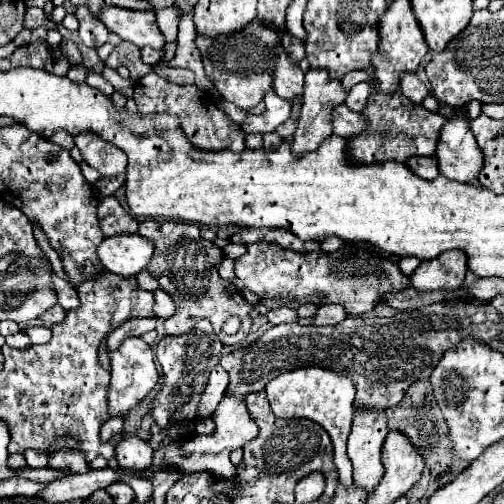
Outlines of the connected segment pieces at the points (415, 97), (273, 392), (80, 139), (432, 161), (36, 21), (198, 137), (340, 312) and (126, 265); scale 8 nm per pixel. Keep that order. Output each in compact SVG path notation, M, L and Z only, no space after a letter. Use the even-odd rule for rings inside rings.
M401 75L401 93L413 103L421 105L423 99L429 95L429 89L425 83L419 81L417 75Z
M293 369L291 373L283 373L277 379L267 383L267 399L271 403L271 409L277 417L305 417L311 421L317 421L323 425L323 429L329 433L333 441L335 451L335 465L339 471L339 481L349 485L351 479L351 461L347 457L347 437L351 431L351 419L353 419L353 399L355 399L355 387L349 383L349 379L327 371L327 369Z
M77 135L75 145L79 147L83 161L97 169L103 177L117 177L125 173L127 159L125 153L119 151L119 147L113 147L111 143L105 143L103 139L97 139L97 135Z
M411 157L407 161L409 169L417 173L421 179L435 179L439 175L437 169L437 159L435 157Z
M28 7L25 14L24 27L33 30L40 26L44 26L48 30L58 29L58 24L45 19L44 13L41 8Z
M151 73L151 75L139 79L139 83L135 85L133 99L137 103L137 109L143 115L177 113L181 119L181 129L185 131L187 139L199 149L207 149L207 151L223 151L223 149L243 151L245 149L245 131L241 131L241 127L237 123L233 123L233 119L229 119L229 115L225 111L215 107L207 99L207 95L203 91L199 91L195 85L175 85L175 83L165 81Z
M325 305L319 307L317 315L315 315L315 325L337 325L347 317L345 307L339 305Z
M137 233L113 235L103 239L97 255L107 271L129 277L147 267L153 255L153 243Z

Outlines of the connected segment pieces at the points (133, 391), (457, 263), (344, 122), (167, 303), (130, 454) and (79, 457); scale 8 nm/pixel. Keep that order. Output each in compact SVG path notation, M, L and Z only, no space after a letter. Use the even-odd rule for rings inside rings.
M127 339L111 357L111 385L109 385L109 415L123 417L129 409L139 405L157 385L159 371L155 367L153 349L143 339Z
M445 251L445 255L429 259L429 263L421 263L411 275L411 285L419 293L433 289L455 291L463 285L465 273L465 255L461 255L461 251Z
M347 105L337 107L337 111L333 111L333 131L345 139L353 139L357 135L361 135L367 129L367 121L363 113L353 113Z
M157 289L157 291L155 291L155 307L153 307L153 311L157 311L155 317L159 317L159 319L167 319L167 317L171 317L171 315L175 313L173 297L171 297L167 291Z
M125 433L121 443L115 445L115 459L121 469L141 471L153 461L153 449L135 433Z
M61 449L57 453L51 453L49 469L61 471L65 475L75 475L75 473L87 473L89 463L87 463L83 451L79 451L79 449Z

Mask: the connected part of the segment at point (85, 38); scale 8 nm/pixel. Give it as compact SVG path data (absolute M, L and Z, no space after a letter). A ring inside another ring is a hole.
M77 7L75 15L79 19L79 37L87 47L101 47L107 43L109 29L89 11L89 7Z

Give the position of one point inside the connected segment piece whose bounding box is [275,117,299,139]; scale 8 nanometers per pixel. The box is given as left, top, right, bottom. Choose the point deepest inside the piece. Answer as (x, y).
(286, 129)

